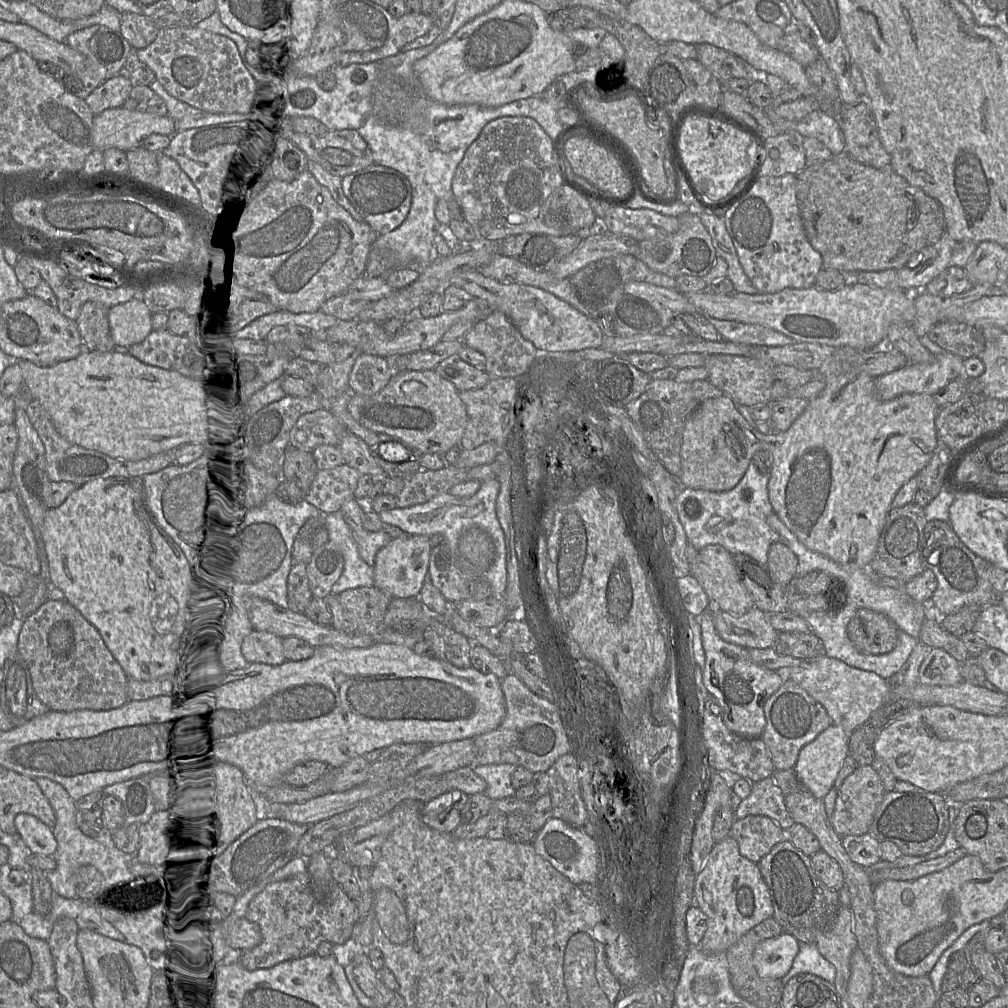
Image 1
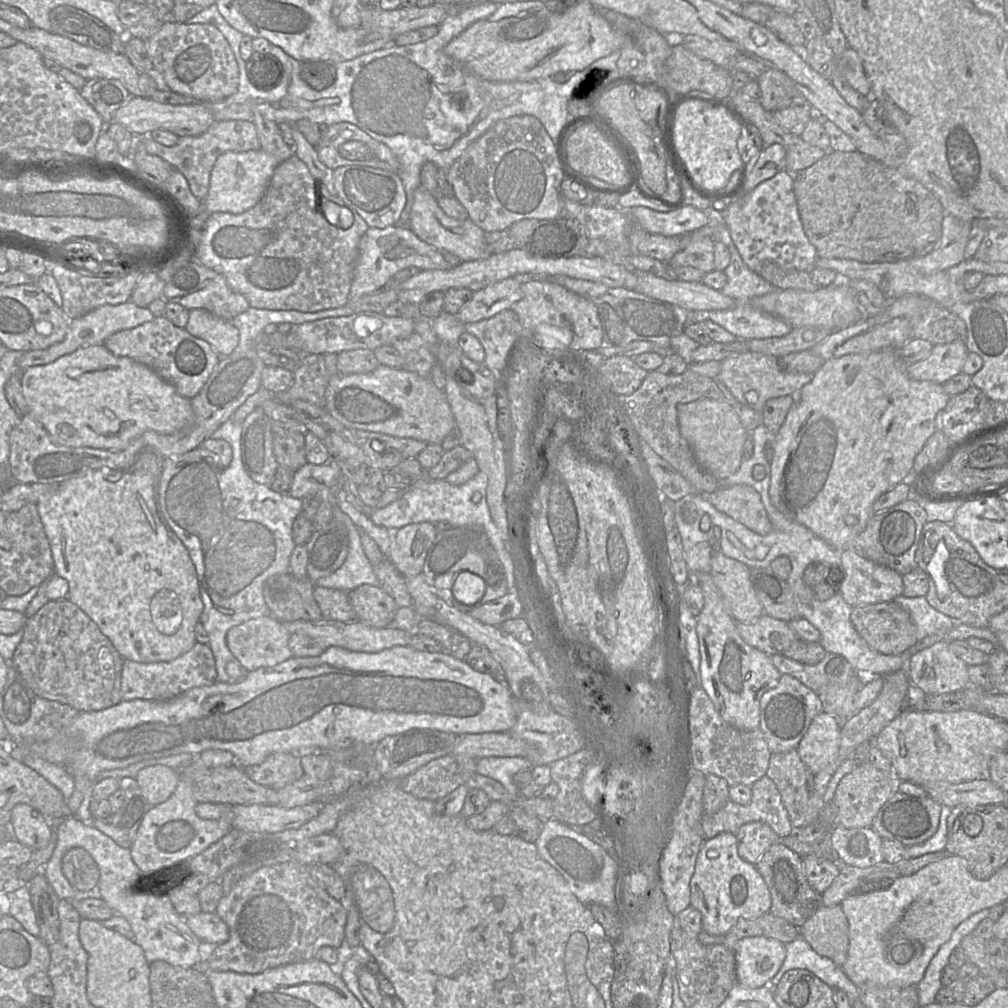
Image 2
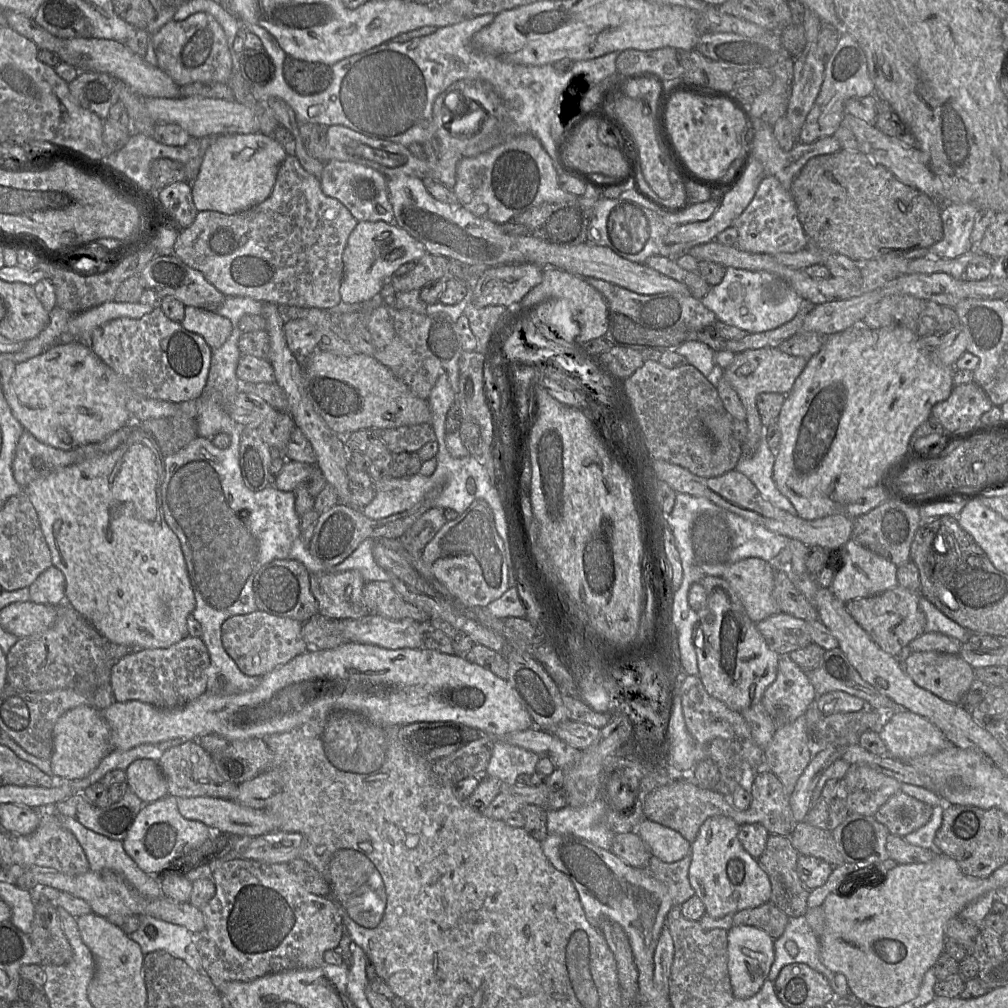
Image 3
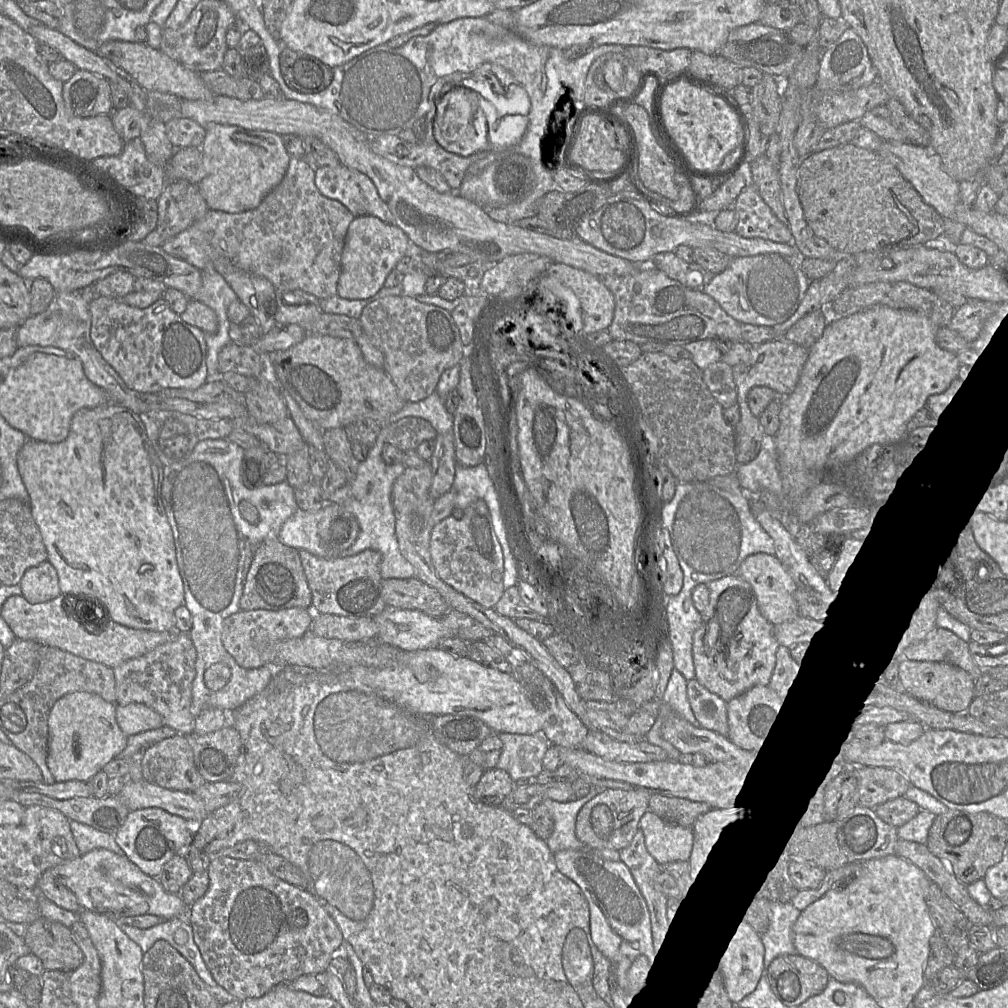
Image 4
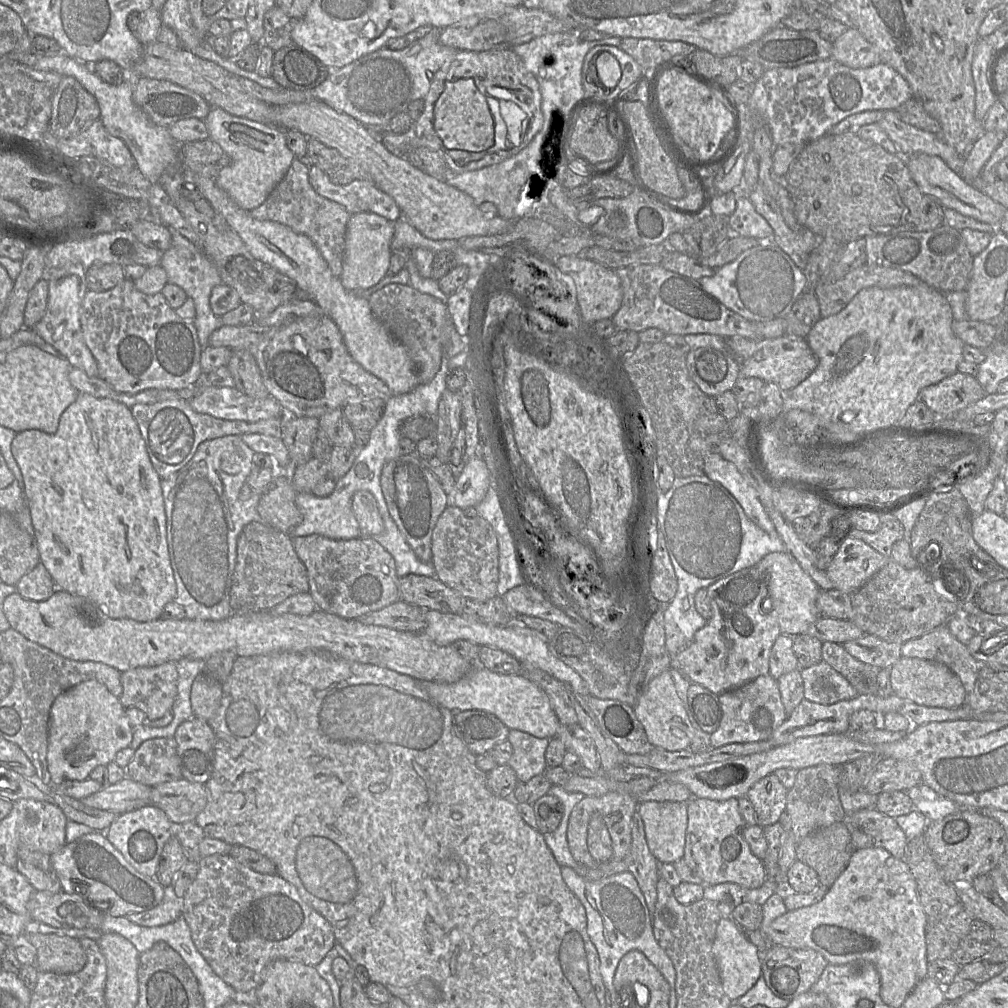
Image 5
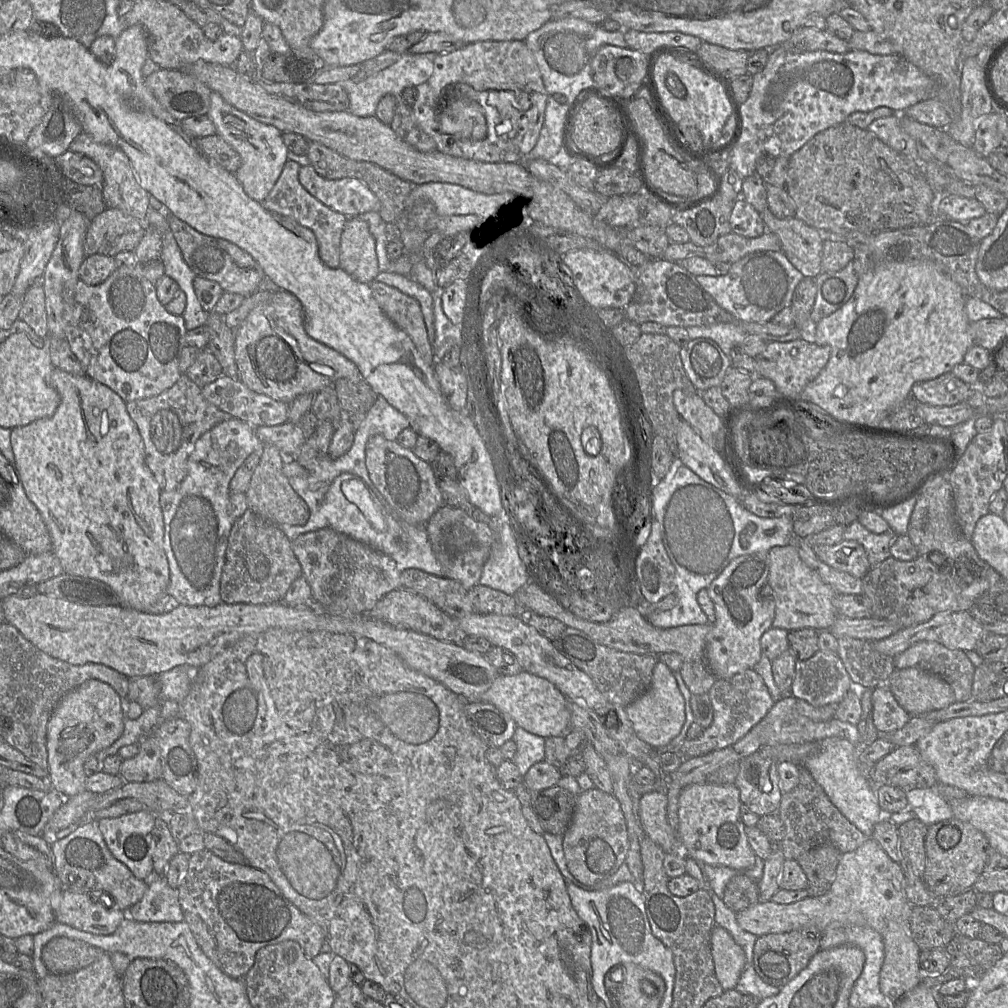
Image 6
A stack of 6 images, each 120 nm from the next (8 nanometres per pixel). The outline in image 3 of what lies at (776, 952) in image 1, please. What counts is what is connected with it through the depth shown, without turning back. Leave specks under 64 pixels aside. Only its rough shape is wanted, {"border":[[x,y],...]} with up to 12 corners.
{"border":[[753,926],[727,931],[734,998],[753,996],[775,960],[774,939]]}

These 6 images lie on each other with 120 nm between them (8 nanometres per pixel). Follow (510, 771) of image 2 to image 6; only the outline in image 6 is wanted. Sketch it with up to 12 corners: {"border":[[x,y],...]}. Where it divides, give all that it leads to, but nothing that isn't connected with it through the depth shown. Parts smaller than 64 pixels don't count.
{"border":[[517,726],[512,761],[523,776],[545,760],[546,738]]}

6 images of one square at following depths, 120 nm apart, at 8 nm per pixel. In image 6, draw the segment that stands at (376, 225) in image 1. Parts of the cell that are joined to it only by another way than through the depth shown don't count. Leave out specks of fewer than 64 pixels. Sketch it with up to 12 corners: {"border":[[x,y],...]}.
{"border":[[309,165],[299,181],[347,218],[380,210],[356,178],[328,180]]}

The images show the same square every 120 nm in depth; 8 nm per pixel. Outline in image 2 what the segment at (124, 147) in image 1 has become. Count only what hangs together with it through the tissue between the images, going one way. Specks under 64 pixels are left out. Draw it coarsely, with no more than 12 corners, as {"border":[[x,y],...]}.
{"border":[[132,96],[112,122],[133,135],[200,135],[216,121],[203,103]]}

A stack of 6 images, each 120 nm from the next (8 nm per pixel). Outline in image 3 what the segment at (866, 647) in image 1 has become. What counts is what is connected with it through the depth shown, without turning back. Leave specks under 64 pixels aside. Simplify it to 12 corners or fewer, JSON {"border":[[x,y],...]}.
{"border":[[897,585],[845,604],[886,653],[925,633],[920,592]]}

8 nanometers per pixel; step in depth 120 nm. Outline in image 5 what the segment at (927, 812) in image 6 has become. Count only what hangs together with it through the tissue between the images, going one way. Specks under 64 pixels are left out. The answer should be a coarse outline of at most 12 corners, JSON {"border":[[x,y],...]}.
{"border":[[924,783],[906,792],[928,821],[959,811]]}

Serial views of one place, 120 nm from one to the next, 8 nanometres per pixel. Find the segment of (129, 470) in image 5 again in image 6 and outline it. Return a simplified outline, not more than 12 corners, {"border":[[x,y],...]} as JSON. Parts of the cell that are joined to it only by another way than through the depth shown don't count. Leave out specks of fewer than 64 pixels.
{"border":[[58,368],[14,468],[63,573],[148,612],[160,485],[126,401]]}

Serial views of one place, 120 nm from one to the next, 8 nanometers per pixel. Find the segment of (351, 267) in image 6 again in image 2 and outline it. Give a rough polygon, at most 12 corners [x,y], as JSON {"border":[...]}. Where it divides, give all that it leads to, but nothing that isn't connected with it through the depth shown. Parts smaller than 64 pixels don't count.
{"border":[[408,226],[369,227],[349,299],[384,288],[398,271],[451,268]]}

